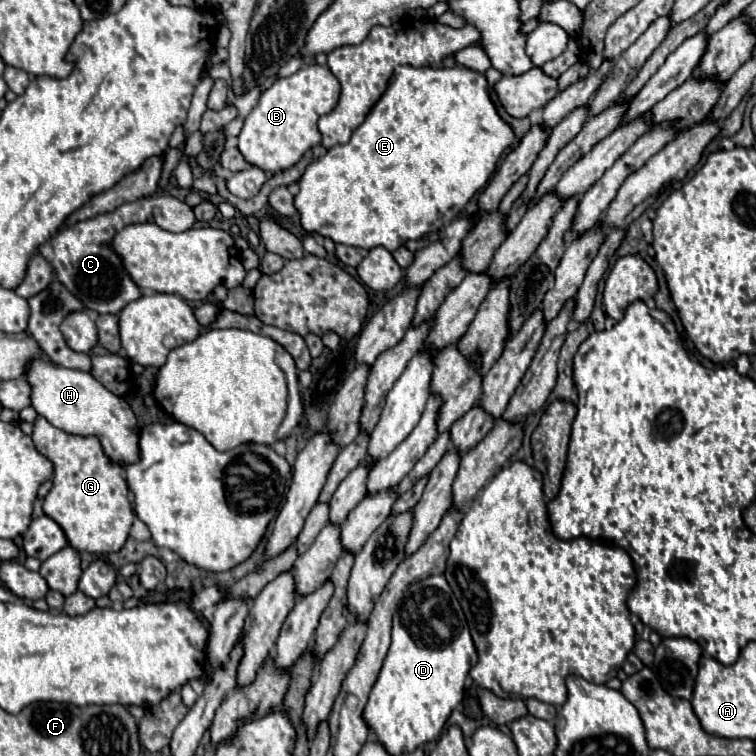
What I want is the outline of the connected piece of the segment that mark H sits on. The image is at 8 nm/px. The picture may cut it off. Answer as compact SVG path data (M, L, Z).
M36 358L32 360L26 378L32 386L34 410L40 416L44 416L50 424L54 424L56 428L68 434L96 436L104 448L104 454L116 464L120 462L122 466L128 466L140 460L140 452L138 452L140 428L132 408L124 398L106 390L92 374Z

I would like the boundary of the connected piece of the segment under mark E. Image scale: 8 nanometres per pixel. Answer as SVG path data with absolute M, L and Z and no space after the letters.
M398 66L394 70L394 78L390 80L390 86L388 90L384 92L384 96L376 102L376 106L370 110L366 122L362 126L358 126L350 138L348 144L340 144L340 146L334 146L330 148L320 160L312 162L304 176L300 178L300 192L298 196L294 198L294 204L296 204L296 210L300 212L300 218L302 218L302 226L304 230L308 232L318 232L322 236L328 236L332 238L336 244L346 244L346 246L360 246L360 248L374 248L374 246L384 246L386 250L394 252L398 246L406 244L408 240L418 240L422 238L424 234L428 234L434 226L434 220L444 214L446 210L458 206L458 208L464 208L476 192L480 192L492 172L496 170L496 164L502 156L502 152L514 142L514 130L510 124L506 124L494 102L490 100L490 92L488 92L488 80L484 74L476 72L476 70L470 70L466 66L452 66L452 68L446 68L446 66L438 66L438 68L432 68L432 66L422 66L422 68L414 68L414 66Z

